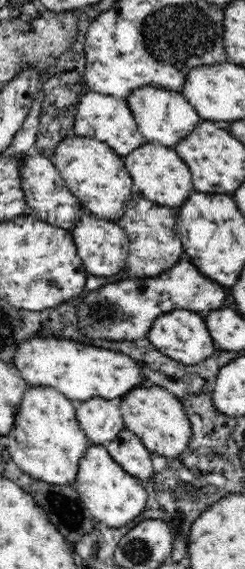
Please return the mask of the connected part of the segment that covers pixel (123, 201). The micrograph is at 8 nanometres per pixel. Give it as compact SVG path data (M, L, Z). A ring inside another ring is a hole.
M78 135L62 140L48 157L61 173L69 190L79 199L79 203L94 216L114 222L120 219L132 199L130 175L126 173L122 159L108 145L92 137Z

